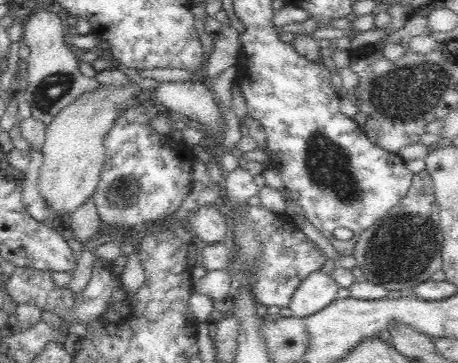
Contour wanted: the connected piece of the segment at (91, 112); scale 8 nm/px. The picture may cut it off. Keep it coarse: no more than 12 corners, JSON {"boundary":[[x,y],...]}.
{"boundary":[[136,83],[83,93],[46,125],[38,190],[50,225],[99,188],[117,104]]}

